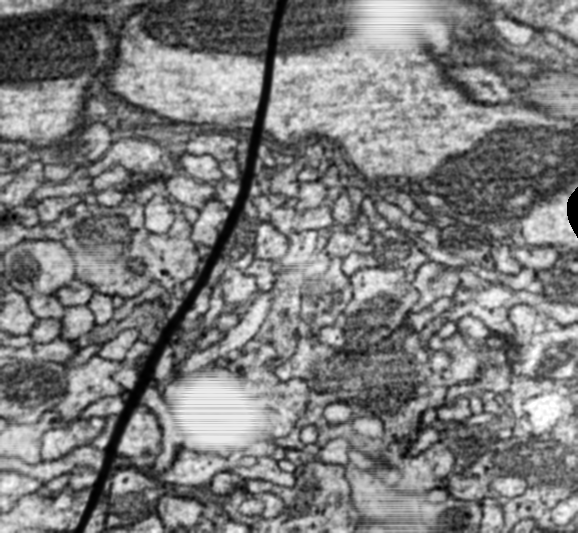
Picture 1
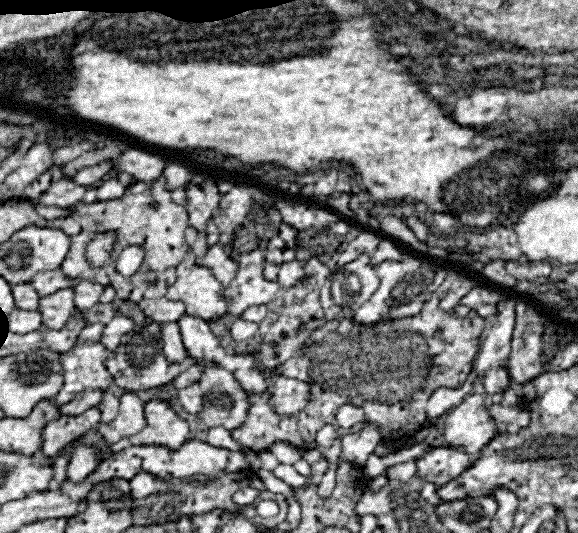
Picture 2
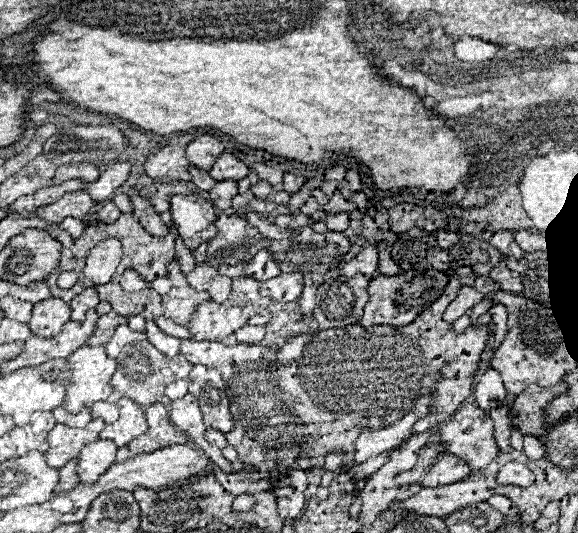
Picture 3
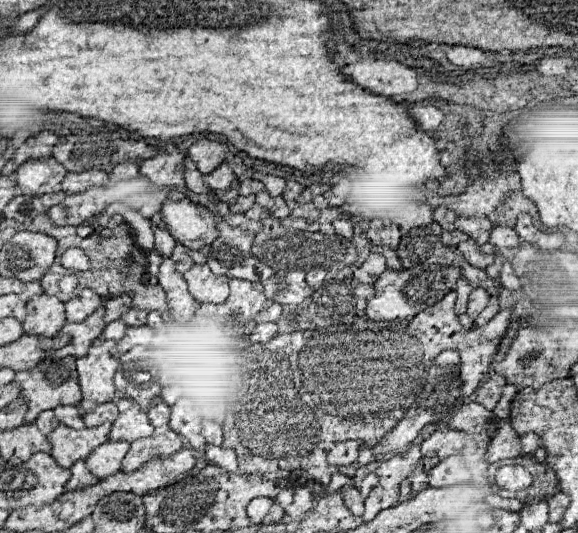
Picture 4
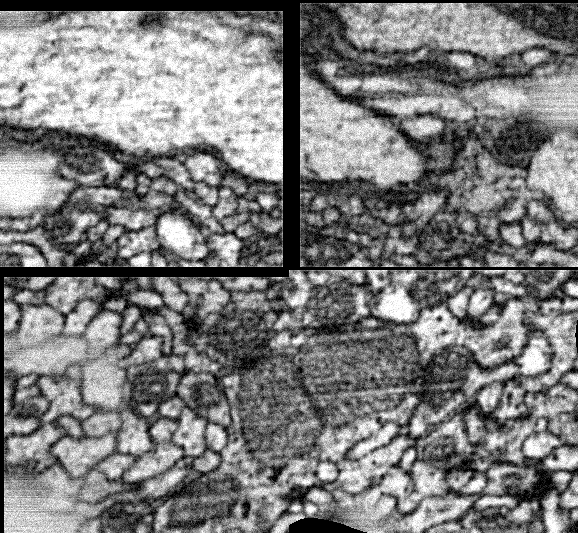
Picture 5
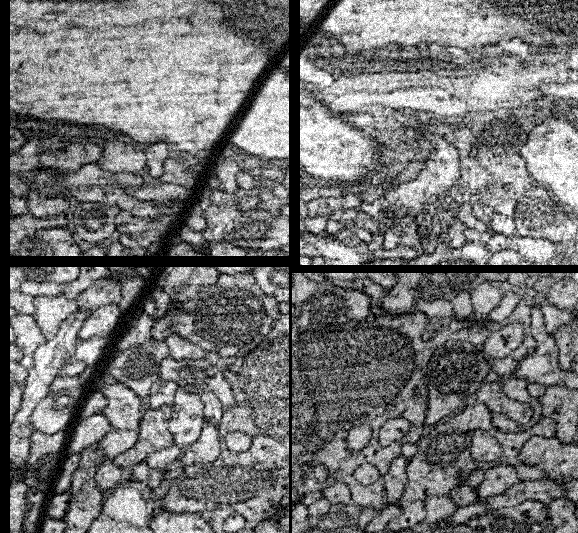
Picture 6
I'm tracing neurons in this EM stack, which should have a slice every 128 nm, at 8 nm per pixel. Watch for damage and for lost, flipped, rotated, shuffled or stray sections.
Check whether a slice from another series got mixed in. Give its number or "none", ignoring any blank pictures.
none

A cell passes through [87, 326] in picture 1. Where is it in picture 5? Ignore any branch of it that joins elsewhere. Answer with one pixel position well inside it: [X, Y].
[40, 324]

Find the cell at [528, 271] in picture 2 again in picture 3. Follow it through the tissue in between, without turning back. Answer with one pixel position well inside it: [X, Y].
[528, 242]

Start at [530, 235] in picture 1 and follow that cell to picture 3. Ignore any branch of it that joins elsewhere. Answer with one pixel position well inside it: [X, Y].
[560, 192]

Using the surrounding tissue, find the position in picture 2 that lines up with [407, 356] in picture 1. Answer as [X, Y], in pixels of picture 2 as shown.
[421, 346]

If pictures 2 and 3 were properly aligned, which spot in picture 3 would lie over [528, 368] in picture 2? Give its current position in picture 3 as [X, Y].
[523, 380]

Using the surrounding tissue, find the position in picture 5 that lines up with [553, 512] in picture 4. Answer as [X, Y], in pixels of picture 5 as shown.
[552, 515]

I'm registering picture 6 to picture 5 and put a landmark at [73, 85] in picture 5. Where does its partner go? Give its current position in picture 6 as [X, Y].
[96, 67]

